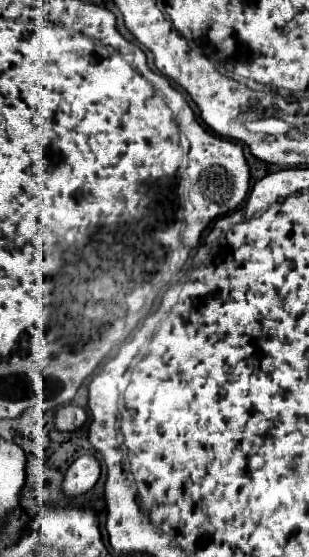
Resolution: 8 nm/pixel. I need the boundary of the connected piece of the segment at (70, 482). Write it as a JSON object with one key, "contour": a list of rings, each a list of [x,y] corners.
{"contour":[[[90,454],[80,456],[76,462],[70,464],[70,468],[64,474],[64,494],[68,498],[80,496],[80,494],[88,492],[96,484],[98,478],[100,478],[98,460]]]}

